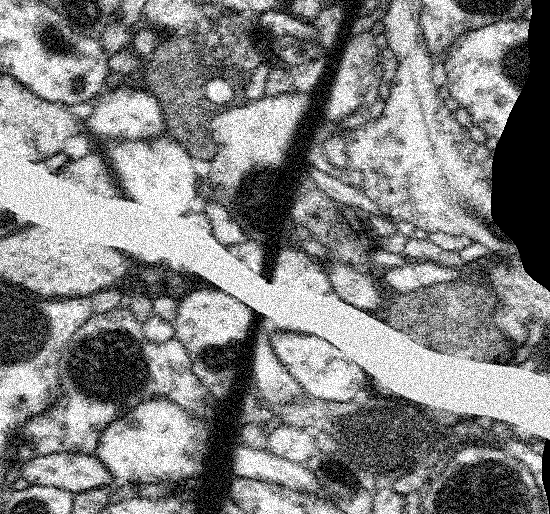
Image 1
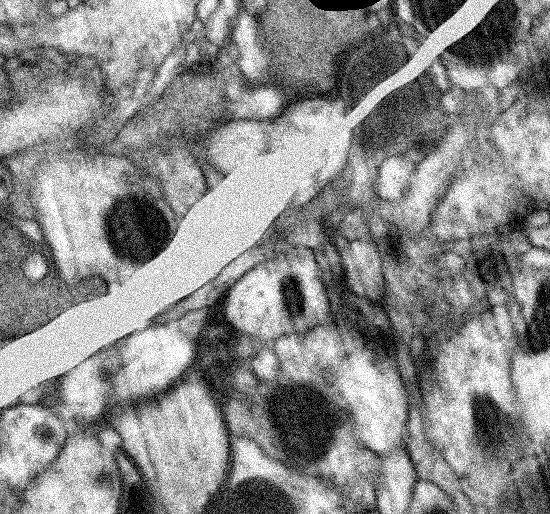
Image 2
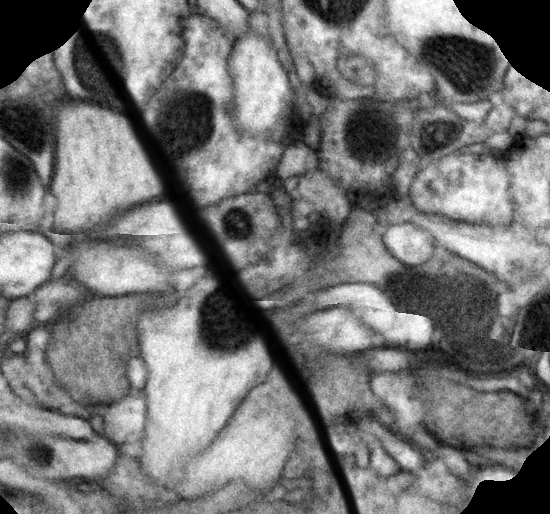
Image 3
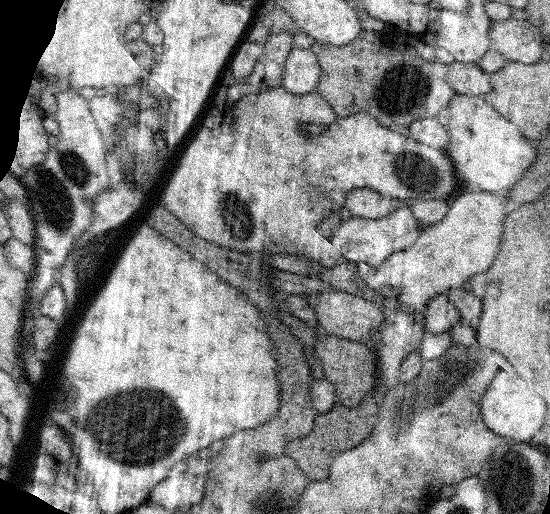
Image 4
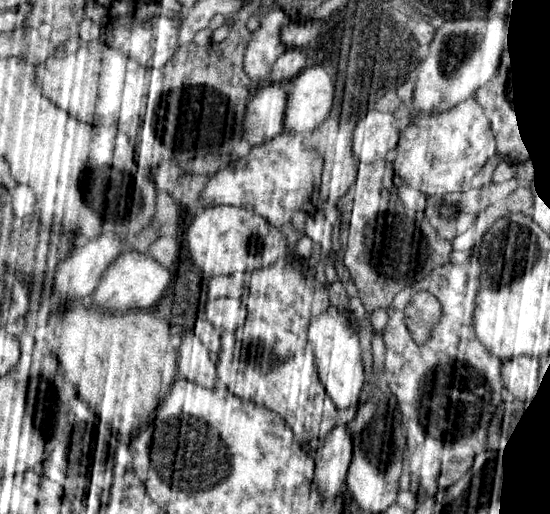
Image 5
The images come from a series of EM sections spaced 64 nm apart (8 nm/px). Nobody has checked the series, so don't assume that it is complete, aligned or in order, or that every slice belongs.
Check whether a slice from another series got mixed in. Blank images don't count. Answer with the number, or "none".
4

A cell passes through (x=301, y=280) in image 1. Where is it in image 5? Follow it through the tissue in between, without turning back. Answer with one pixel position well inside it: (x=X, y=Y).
(x=265, y=113)

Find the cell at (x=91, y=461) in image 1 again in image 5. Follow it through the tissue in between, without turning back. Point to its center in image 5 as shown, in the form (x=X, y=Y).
(x=334, y=457)

